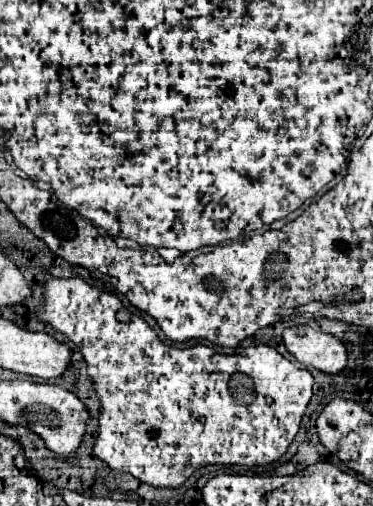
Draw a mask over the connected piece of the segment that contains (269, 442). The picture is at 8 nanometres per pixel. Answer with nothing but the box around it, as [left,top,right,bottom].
[30,272,314,488]

